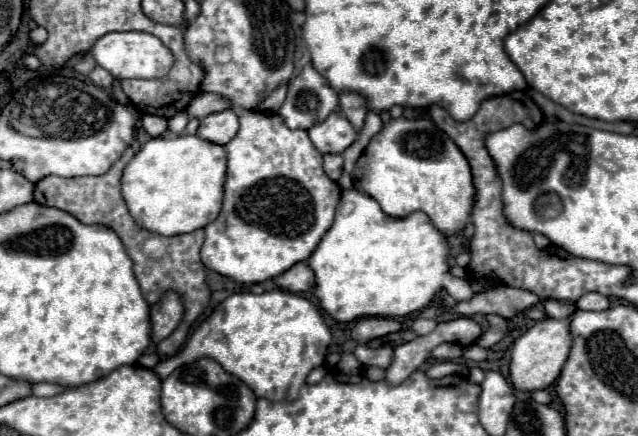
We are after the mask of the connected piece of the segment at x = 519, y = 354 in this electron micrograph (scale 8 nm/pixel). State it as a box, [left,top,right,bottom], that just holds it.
[510,318,570,392]

